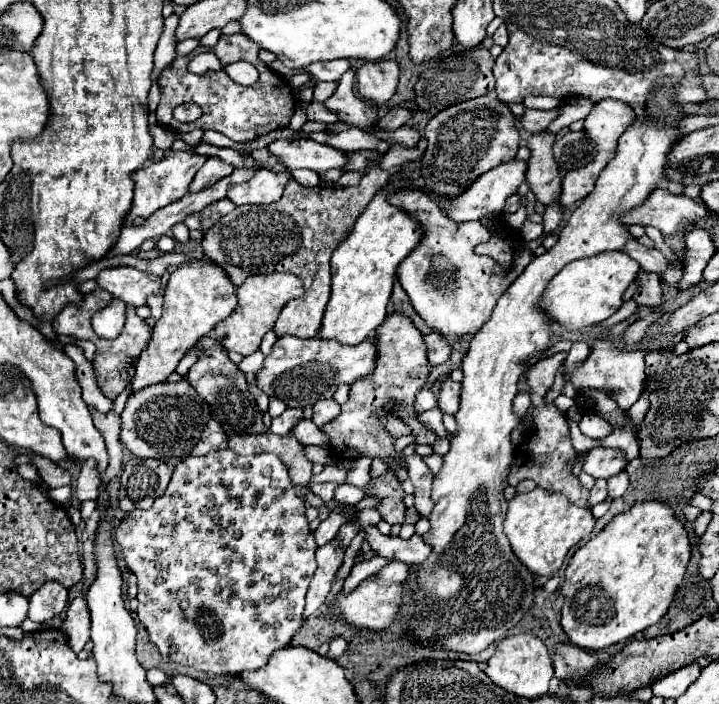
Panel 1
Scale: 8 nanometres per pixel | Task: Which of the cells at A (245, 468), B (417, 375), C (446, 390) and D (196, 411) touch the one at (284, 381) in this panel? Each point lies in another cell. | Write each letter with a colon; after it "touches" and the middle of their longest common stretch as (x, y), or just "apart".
A: apart
B: touches (374, 364)
C: apart
D: apart

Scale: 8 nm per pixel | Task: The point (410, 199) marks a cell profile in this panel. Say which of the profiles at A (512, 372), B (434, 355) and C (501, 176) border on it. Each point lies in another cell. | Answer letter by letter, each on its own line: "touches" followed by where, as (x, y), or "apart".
A: touches (497, 301)
B: touches (442, 335)
C: touches (448, 216)

